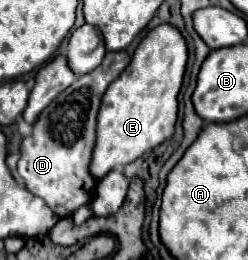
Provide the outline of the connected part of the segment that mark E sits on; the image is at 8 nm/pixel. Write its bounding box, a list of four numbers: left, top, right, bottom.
[92,24,188,178]

